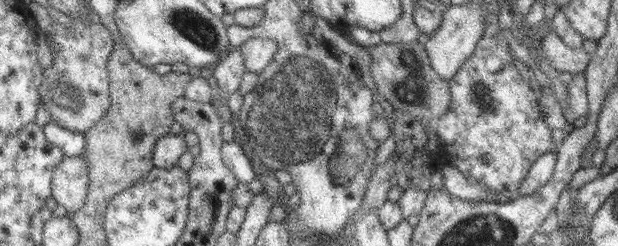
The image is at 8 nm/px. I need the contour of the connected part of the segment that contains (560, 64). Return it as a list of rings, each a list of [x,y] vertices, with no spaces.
[[[551,29],[542,38],[542,49],[543,59],[559,72],[567,71],[570,74],[582,72],[591,59],[591,54],[585,52],[582,47],[573,49],[565,45]]]

